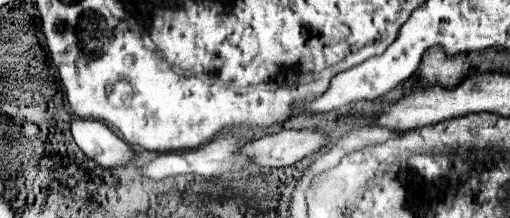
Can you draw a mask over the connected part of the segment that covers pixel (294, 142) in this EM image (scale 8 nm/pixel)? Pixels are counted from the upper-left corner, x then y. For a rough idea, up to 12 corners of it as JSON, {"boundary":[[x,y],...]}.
{"boundary":[[283,130],[239,154],[261,168],[283,168],[317,152],[327,134]]}

